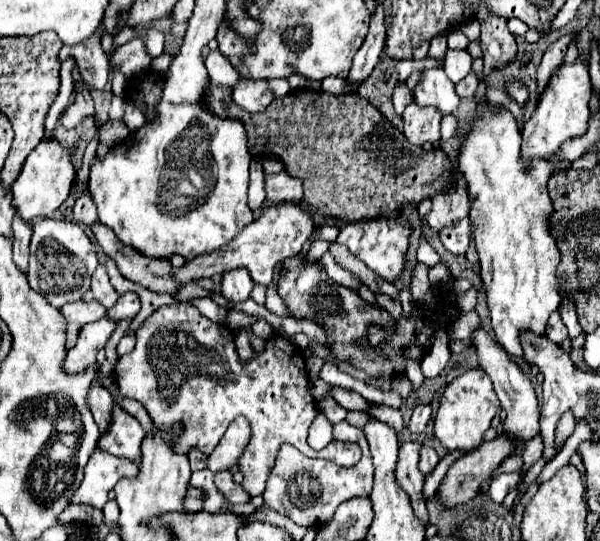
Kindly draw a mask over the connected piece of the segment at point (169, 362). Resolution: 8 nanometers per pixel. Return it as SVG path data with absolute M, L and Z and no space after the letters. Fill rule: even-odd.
M178 303L178 305L172 305L172 307L162 307L162 309L154 311L136 331L134 351L118 359L118 363L114 367L114 377L118 381L118 387L120 387L122 395L126 395L126 397L144 405L144 409L152 417L158 431L166 433L166 431L170 431L172 425L178 425L178 423L184 425L184 431L178 435L178 439L174 443L174 451L180 453L180 455L188 455L192 449L198 449L204 455L210 455L214 451L214 447L218 445L218 441L222 439L228 425L238 415L244 415L248 419L250 427L252 427L252 439L250 439L250 445L246 447L244 455L240 457L238 467L244 475L242 485L252 497L264 493L266 479L268 479L268 475L274 467L274 459L276 459L278 449L280 449L282 443L294 445L306 457L328 459L328 461L332 461L340 467L356 465L358 459L362 457L362 451L360 451L358 443L330 441L320 451L314 451L308 445L308 441L306 441L308 439L308 427L314 421L314 417L318 415L318 407L316 407L316 401L310 395L304 357L302 357L302 353L298 351L296 345L292 347L292 341L274 335L274 337L268 339L266 351L256 353L254 359L244 365L238 359L232 331L228 327L220 325L220 323L214 323L214 321L206 319L190 303Z

